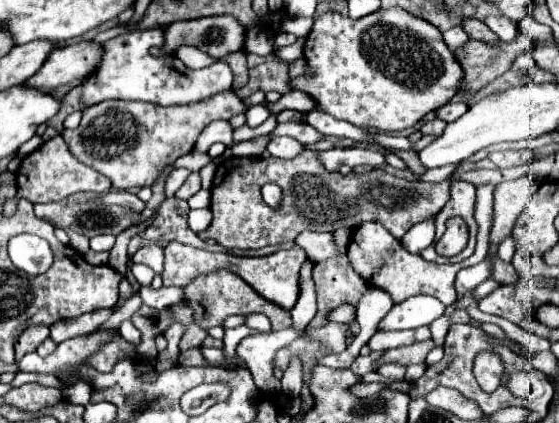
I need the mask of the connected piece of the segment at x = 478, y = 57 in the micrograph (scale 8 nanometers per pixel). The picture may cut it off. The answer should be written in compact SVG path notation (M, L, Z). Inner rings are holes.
M521 30L517 32L517 38L513 42L503 42L503 40L495 44L487 44L479 40L467 42L463 58L457 58L465 72L463 90L469 92L467 102L491 80L505 74L521 52L531 52L535 50L535 46L537 42Z

